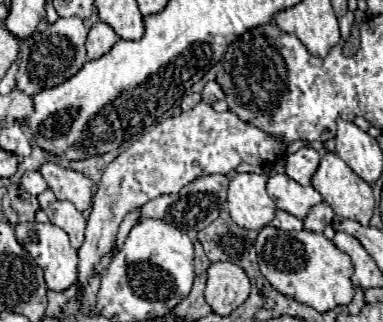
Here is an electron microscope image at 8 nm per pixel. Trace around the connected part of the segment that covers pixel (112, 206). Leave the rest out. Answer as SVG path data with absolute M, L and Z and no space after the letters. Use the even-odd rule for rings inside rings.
M200 101L194 109L176 117L158 121L150 131L142 133L126 151L122 151L102 173L98 191L92 199L92 213L86 223L86 239L78 249L78 289L86 289L94 267L112 249L118 225L136 207L160 195L178 193L184 185L212 173L228 175L240 163L274 165L286 153L286 143L274 139L262 129L242 121L236 113L218 113L210 103Z

